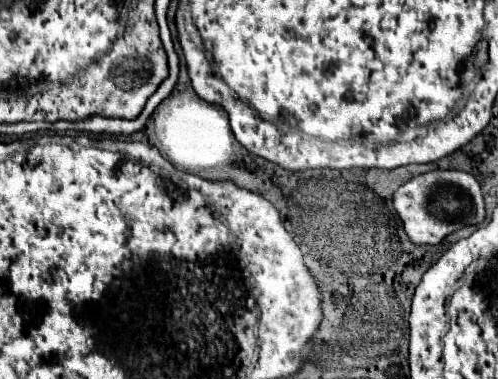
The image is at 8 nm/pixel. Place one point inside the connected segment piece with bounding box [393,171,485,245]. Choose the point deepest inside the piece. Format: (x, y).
(410, 200)

